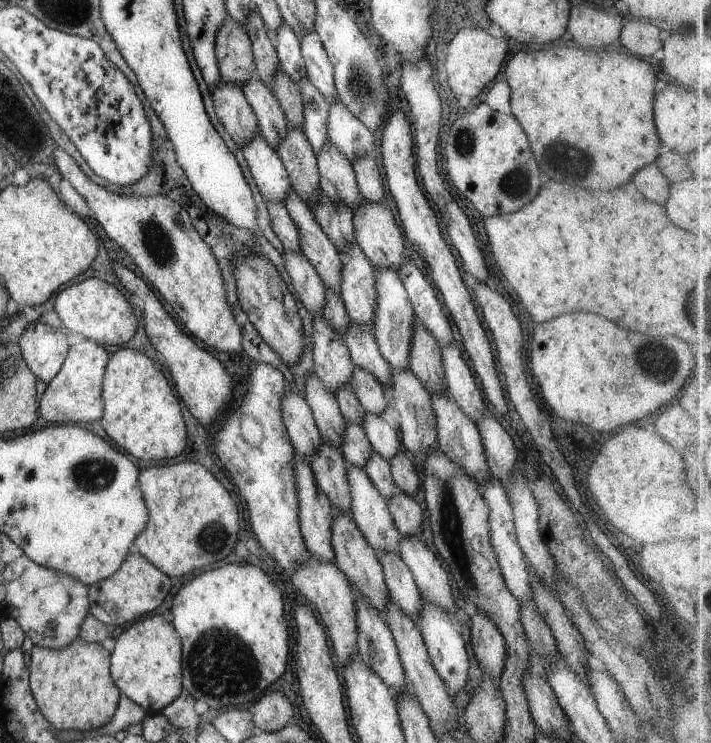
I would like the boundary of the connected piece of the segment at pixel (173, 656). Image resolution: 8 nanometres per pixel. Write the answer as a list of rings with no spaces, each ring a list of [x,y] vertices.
[[[146,616],[130,624],[116,640],[110,657],[110,674],[122,695],[133,700],[148,715],[161,710],[184,694],[181,638],[163,616]]]

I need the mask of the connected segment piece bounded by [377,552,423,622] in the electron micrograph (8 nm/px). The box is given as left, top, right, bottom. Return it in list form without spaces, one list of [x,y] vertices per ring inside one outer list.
[[[392,552],[377,553],[383,568],[386,588],[396,608],[400,608],[414,622],[422,608],[423,597],[416,586],[412,572],[398,554]]]

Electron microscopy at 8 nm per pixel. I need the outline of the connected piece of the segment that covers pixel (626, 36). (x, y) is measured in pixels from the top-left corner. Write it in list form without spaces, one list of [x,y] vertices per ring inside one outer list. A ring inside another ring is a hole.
[[[630,20],[623,24],[619,36],[622,47],[634,56],[651,60],[651,52],[660,45],[663,33],[647,20]]]

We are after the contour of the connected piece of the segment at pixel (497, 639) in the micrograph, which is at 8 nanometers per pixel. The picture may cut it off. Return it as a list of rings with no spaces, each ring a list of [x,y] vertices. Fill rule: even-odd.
[[[483,612],[471,616],[471,642],[475,657],[486,672],[500,674],[506,664],[507,648],[504,637],[496,624]]]

